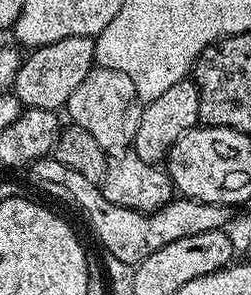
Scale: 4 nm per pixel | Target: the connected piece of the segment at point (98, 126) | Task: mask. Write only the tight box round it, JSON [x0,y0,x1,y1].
[66,65,142,152]

